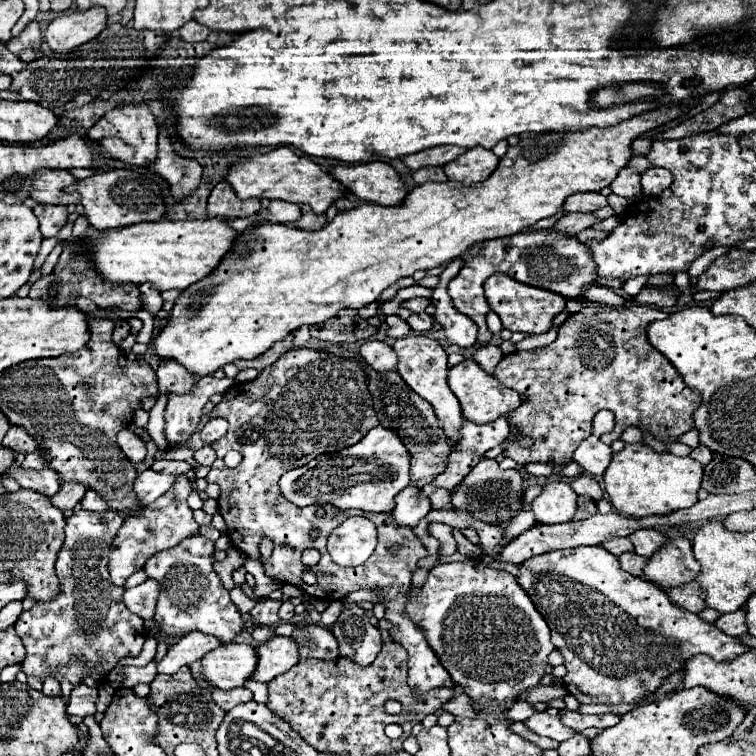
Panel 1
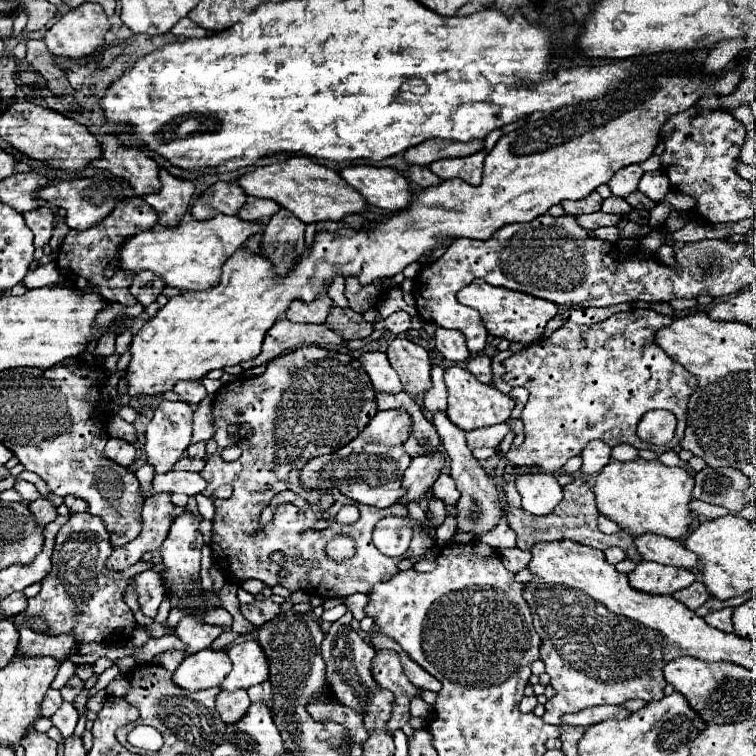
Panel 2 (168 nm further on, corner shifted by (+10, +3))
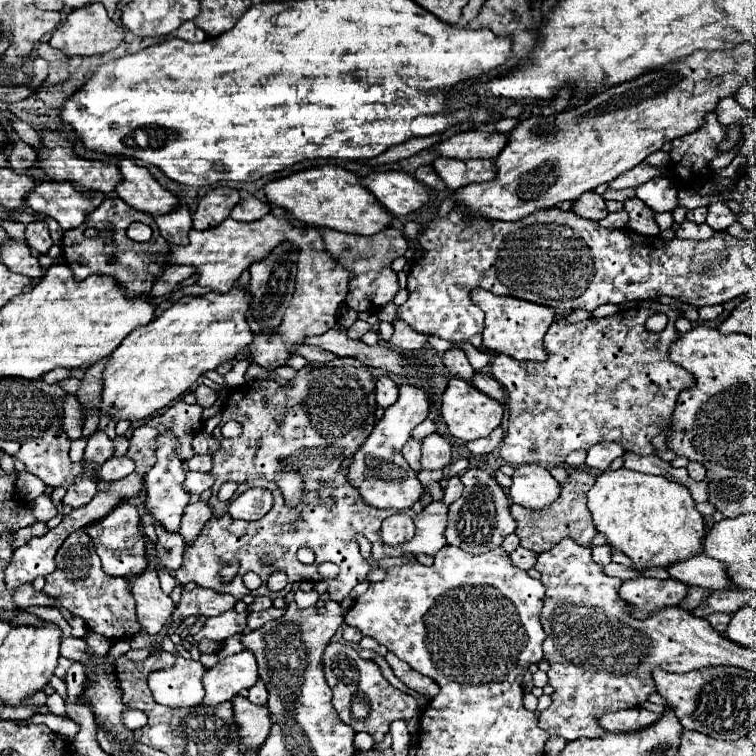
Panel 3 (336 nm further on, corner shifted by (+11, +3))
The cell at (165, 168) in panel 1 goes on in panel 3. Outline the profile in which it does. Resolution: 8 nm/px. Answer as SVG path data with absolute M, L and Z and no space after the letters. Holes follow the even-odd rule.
M185 205L177 207L175 211L167 215L155 217L157 227L161 231L161 237L167 239L171 245L185 245L189 243L189 231L191 231L191 213Z

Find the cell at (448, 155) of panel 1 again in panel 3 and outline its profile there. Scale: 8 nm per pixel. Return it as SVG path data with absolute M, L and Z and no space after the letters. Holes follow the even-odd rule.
M465 131L451 135L447 141L441 141L435 145L435 149L443 157L455 157L455 159L495 159L499 151L503 151L509 137L505 133L497 131Z

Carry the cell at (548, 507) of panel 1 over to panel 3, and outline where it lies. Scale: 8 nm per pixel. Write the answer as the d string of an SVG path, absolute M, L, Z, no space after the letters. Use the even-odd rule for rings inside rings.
M529 463L519 465L513 473L513 483L509 487L511 501L527 509L549 507L559 497L559 483L553 479L547 467Z

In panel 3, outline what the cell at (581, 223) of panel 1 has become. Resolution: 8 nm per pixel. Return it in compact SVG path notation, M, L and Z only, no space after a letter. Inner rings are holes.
M617 211L617 213L609 213L605 219L599 221L601 227L609 227L609 229L625 229L629 221L627 211Z

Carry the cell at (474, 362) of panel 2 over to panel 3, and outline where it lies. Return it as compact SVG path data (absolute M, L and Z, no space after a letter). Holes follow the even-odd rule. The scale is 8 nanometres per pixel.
M475 373L475 379L473 379L473 385L485 393L487 397L499 401L499 403L505 403L507 397L505 397L505 389L501 387L501 383L497 383L493 377L485 375L485 373Z

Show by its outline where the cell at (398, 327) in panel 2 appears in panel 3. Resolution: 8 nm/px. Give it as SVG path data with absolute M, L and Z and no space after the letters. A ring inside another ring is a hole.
M393 321L395 333L391 337L391 345L397 349L423 349L427 347L427 335L421 335L407 327L403 321Z

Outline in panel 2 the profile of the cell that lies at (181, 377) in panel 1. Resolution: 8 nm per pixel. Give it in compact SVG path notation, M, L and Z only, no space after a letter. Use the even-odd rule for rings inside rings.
M178 381L172 391L178 393L186 403L200 403L206 397L206 389L200 381Z

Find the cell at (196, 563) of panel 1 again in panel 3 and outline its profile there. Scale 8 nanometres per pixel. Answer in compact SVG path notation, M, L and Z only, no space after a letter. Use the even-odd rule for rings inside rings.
M197 501L187 505L183 521L181 521L181 537L185 539L185 543L191 543L197 539L197 533L203 529L203 523L213 517L211 513L213 511L207 501Z

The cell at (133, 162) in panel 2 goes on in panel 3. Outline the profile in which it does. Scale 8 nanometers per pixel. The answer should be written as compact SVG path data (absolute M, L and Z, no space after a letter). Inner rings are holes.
M121 159L119 169L123 175L123 181L117 185L115 191L125 203L129 203L131 207L137 207L137 211L157 217L181 205L181 201L173 193L165 191L145 167L135 165L131 159Z

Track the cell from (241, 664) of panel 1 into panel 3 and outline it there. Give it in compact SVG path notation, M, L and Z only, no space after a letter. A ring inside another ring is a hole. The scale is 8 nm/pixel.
M177 657L169 669L153 671L147 679L153 699L165 707L195 707L201 703L205 691L201 677L205 667L199 661Z

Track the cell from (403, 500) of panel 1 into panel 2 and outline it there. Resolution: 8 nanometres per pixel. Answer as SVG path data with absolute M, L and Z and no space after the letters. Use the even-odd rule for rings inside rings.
M440 451L414 457L402 479L402 487L406 487L406 495L398 499L398 505L406 507L414 501L420 501L428 493L428 489L434 485L434 479L438 477L444 465L446 465L446 457Z

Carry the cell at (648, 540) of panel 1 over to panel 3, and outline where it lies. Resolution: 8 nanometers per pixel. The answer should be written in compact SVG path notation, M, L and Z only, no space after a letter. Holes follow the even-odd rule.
M703 553L689 557L687 561L681 561L677 565L671 565L667 571L673 579L681 583L699 585L711 591L733 587L733 583L729 583L729 577L725 575L725 563L711 559Z

